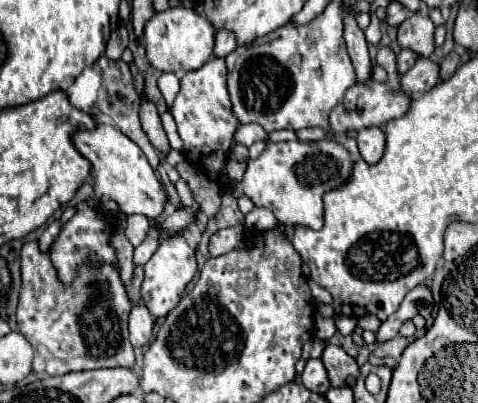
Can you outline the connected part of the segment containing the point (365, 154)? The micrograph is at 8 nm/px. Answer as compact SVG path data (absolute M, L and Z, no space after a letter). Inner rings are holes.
M365 128L357 136L359 158L367 164L377 164L385 150L385 134L381 128Z

